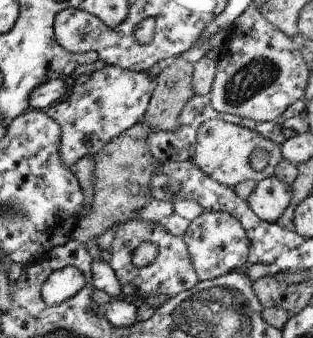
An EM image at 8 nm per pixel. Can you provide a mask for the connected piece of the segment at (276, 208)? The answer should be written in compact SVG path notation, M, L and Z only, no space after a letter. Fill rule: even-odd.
M274 175L257 183L247 204L255 212L256 217L274 223L288 207L291 197L291 186Z

